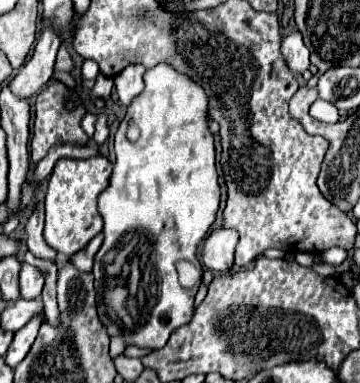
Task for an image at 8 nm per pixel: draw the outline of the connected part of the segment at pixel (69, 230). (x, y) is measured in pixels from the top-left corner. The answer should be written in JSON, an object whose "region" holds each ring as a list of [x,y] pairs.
{"region":[[[94,156],[88,160],[62,158],[48,180],[46,192],[46,228],[44,240],[56,252],[72,256],[82,250],[96,234],[102,232],[102,218],[96,208],[96,200],[102,190],[106,190],[112,176],[112,162],[104,156]]]}

